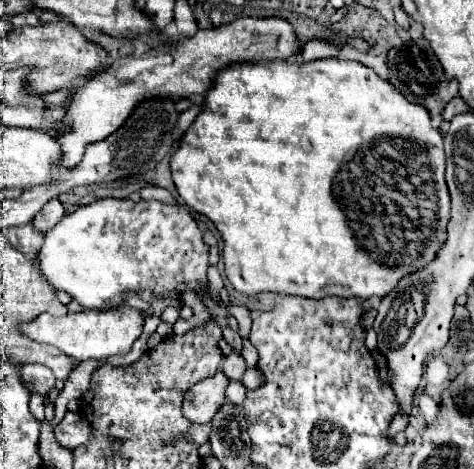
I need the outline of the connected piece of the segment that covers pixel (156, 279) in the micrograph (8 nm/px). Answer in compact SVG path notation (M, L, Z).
M100 198L66 214L58 226L48 230L40 250L40 268L56 290L68 292L78 304L90 310L119 307L130 294L140 296L144 302L166 298L164 284L176 284L170 294L174 298L180 298L184 292L194 292L204 302L202 290L206 288L206 270L210 266L208 248L210 246L204 244L202 232L186 206L166 206L156 200L134 202L130 198Z

